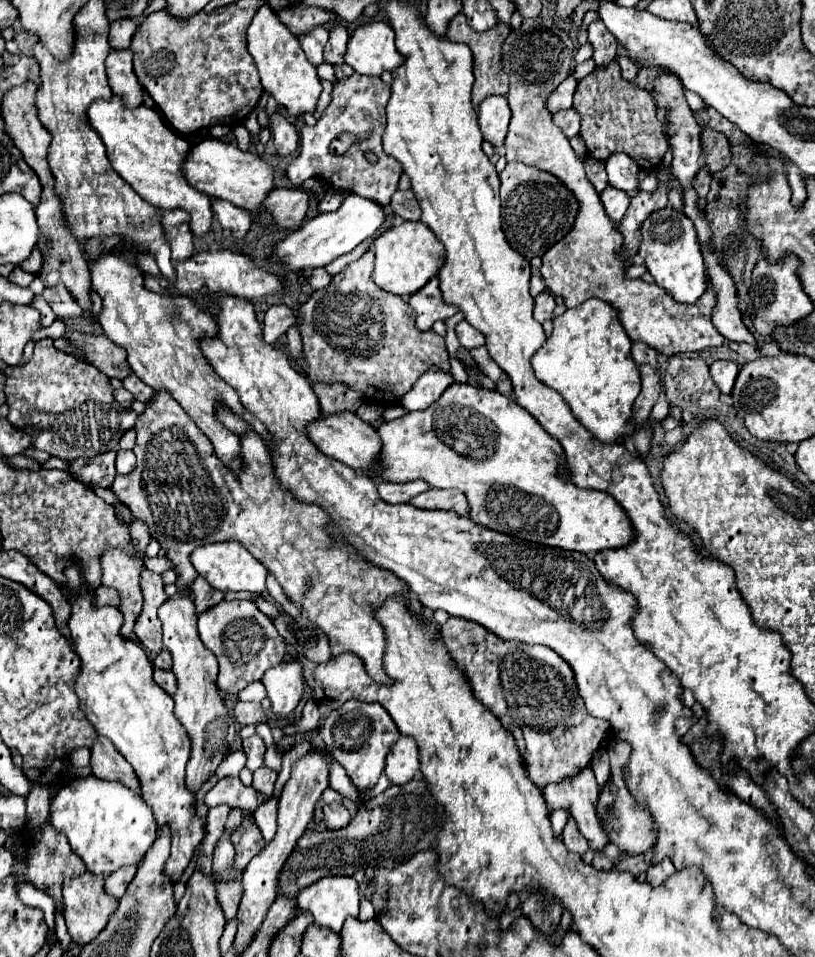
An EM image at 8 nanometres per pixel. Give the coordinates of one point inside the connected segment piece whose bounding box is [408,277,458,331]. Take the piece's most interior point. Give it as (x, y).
(428, 303)

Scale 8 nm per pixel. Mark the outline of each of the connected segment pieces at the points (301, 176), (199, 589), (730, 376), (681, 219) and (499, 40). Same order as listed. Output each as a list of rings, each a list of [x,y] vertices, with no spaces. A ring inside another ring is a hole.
[[[354,73],[348,79],[342,79],[338,85],[334,85],[332,91],[332,103],[322,113],[320,121],[314,127],[302,129],[300,139],[300,153],[294,157],[294,161],[288,167],[288,177],[294,185],[302,185],[310,177],[320,177],[332,183],[334,189],[344,189],[348,193],[360,195],[364,199],[370,199],[378,205],[388,205],[392,193],[398,189],[398,179],[402,175],[402,165],[382,151],[382,131],[386,125],[384,107],[390,99],[390,85],[384,83],[380,77],[368,77]],[[340,133],[354,133],[356,143],[348,149],[344,155],[330,155],[328,147],[332,139]],[[370,149],[378,155],[378,163],[372,165],[366,161],[364,151]]]
[[[198,575],[198,577],[194,579],[194,583],[192,583],[192,595],[194,595],[196,615],[208,611],[210,607],[218,605],[218,603],[224,599],[224,595],[222,595],[218,589],[210,587],[210,583],[208,583],[204,577],[200,577],[200,575]]]
[[[716,361],[712,367],[710,367],[710,373],[712,373],[712,379],[714,383],[718,385],[718,389],[726,395],[732,393],[732,387],[734,387],[734,381],[736,381],[736,375],[738,375],[738,365],[734,361]]]
[[[664,207],[650,215],[650,219],[646,219],[646,223],[642,225],[642,243],[638,253],[644,259],[644,265],[648,273],[654,277],[656,285],[660,285],[674,301],[696,303],[706,291],[708,277],[696,231],[682,211]]]
[[[462,13],[450,21],[446,37],[454,43],[466,43],[474,55],[474,87],[472,87],[474,109],[478,109],[478,105],[490,95],[506,95],[508,93],[508,75],[502,71],[502,57],[500,57],[500,51],[502,51],[502,45],[504,45],[504,39],[508,37],[508,33],[510,33],[510,27],[504,23],[498,23],[494,29],[484,31],[484,33],[470,31],[466,17]]]

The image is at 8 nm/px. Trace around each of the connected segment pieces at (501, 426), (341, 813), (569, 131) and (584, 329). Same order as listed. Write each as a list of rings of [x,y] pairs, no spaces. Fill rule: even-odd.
[[[452,383],[434,407],[412,411],[396,421],[382,423],[378,433],[384,443],[380,459],[382,471],[378,471],[380,481],[408,483],[422,479],[436,489],[458,489],[470,503],[470,517],[484,527],[492,527],[522,541],[578,551],[584,555],[626,547],[634,539],[630,519],[616,499],[602,491],[580,489],[566,473],[560,473],[558,469],[564,465],[564,453],[556,439],[550,437],[526,409],[512,399],[502,397],[498,391],[468,383]]]
[[[342,803],[324,805],[324,823],[332,831],[342,829],[342,827],[346,827],[350,823],[350,813]]]
[[[566,109],[566,111],[558,111],[552,115],[552,121],[562,129],[562,133],[572,139],[578,135],[580,131],[580,123],[578,123],[578,113],[574,109]]]
[[[588,299],[554,317],[552,335],[532,355],[534,375],[558,391],[578,421],[602,443],[618,443],[632,433],[630,415],[632,403],[640,393],[640,373],[630,345],[618,313],[602,299]]]

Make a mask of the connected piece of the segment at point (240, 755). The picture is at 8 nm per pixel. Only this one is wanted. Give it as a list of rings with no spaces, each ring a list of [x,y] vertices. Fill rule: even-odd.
[[[234,751],[234,753],[230,753],[230,755],[218,765],[216,775],[218,775],[218,779],[222,779],[222,777],[226,777],[226,775],[238,777],[238,771],[240,771],[244,765],[246,765],[246,755],[244,755],[244,751]]]

